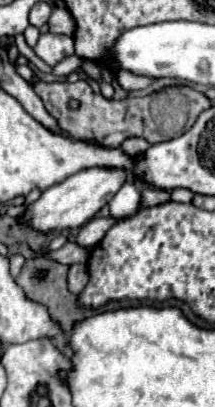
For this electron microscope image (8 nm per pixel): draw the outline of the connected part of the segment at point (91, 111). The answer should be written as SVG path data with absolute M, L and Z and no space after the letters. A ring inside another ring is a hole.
M62 81L62 83L34 83L36 95L44 101L46 111L58 121L58 127L74 139L92 139L106 147L120 147L120 143L130 135L144 137L150 145L164 141L164 135L158 133L152 115L150 115L150 95L148 97L128 97L122 101L106 99L100 93L94 93L86 81ZM78 101L80 105L72 109L68 103Z

